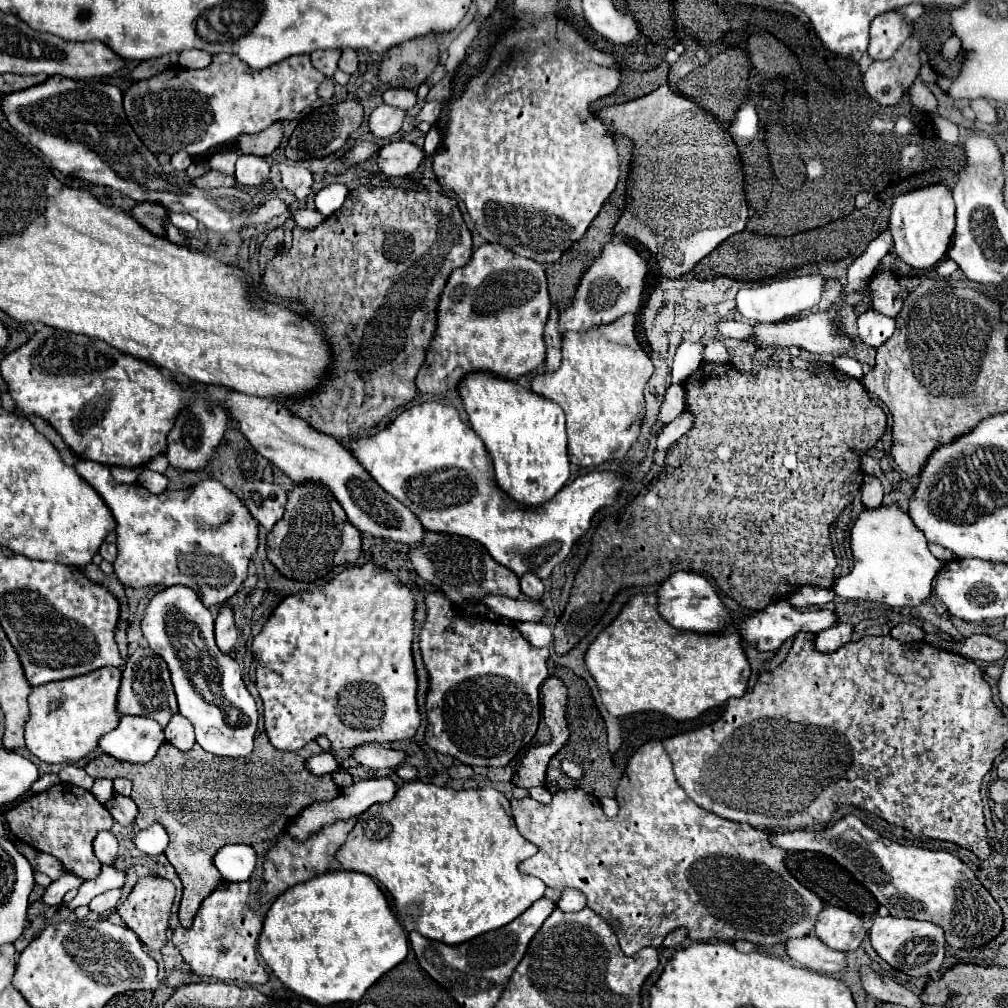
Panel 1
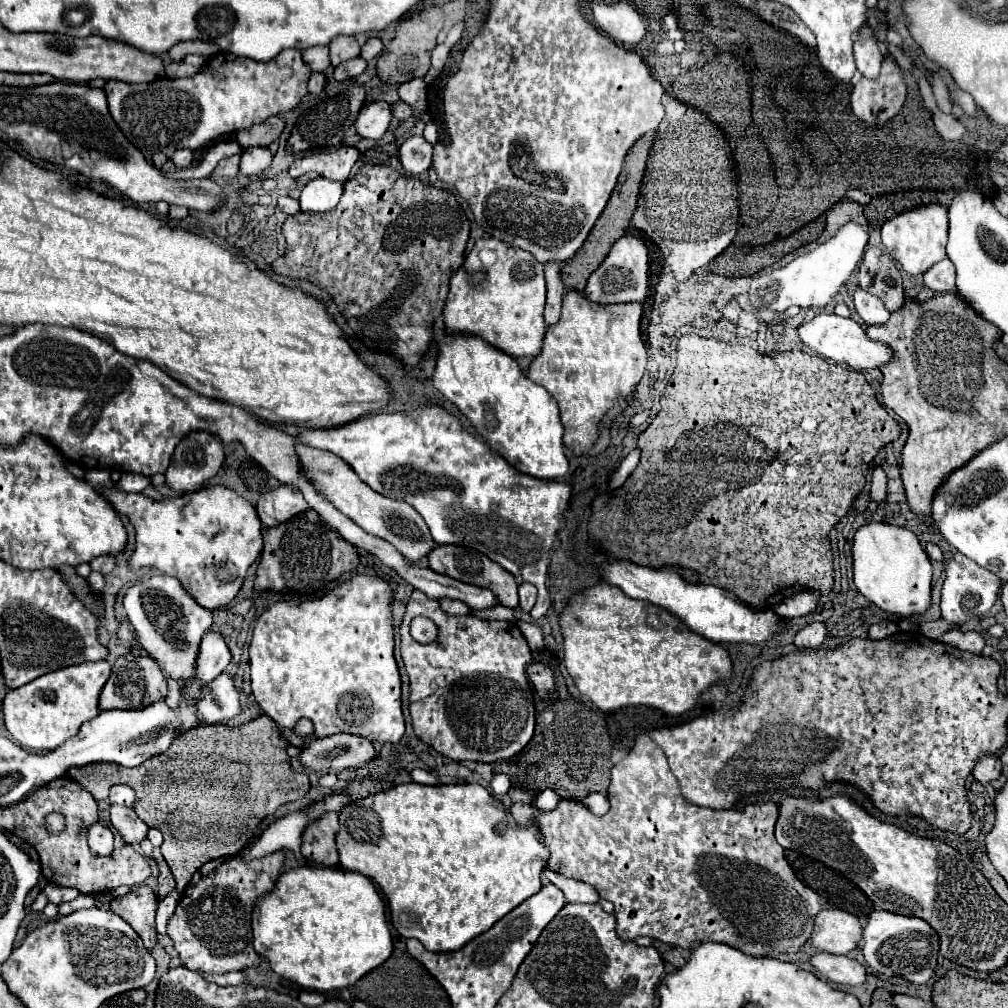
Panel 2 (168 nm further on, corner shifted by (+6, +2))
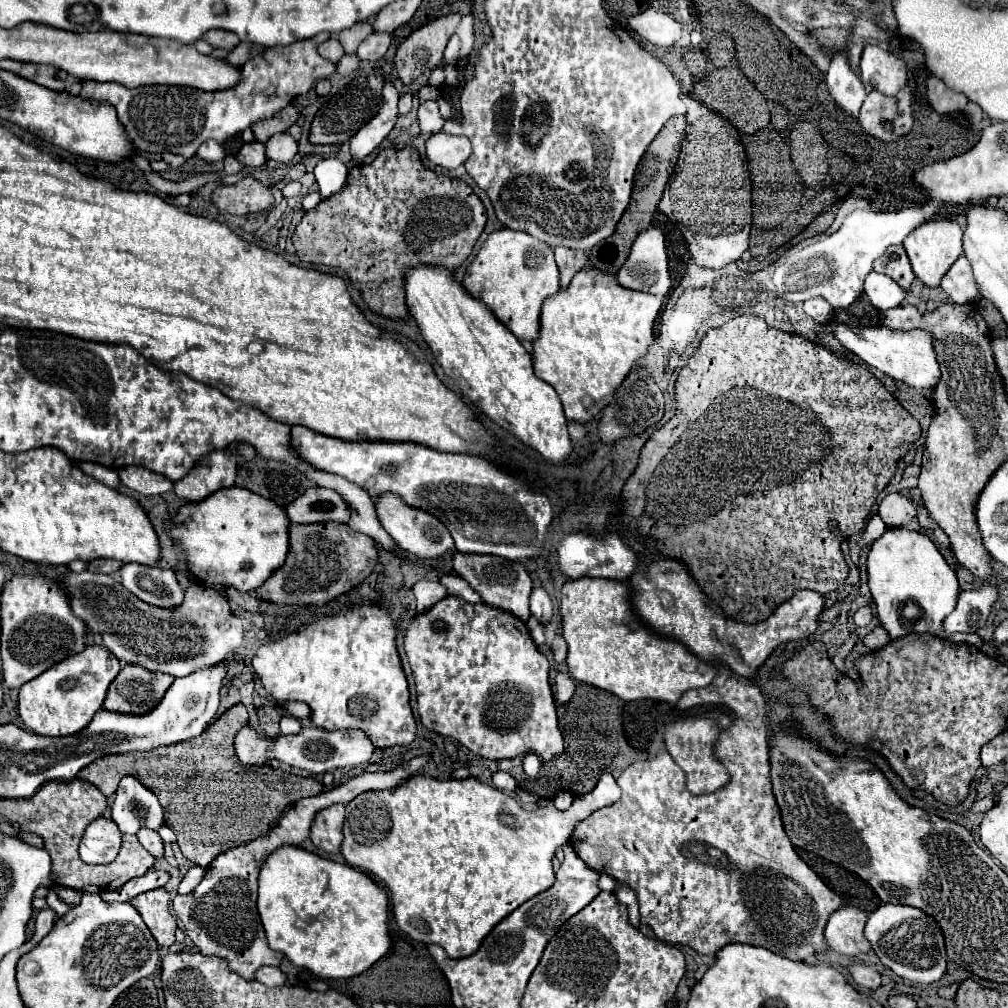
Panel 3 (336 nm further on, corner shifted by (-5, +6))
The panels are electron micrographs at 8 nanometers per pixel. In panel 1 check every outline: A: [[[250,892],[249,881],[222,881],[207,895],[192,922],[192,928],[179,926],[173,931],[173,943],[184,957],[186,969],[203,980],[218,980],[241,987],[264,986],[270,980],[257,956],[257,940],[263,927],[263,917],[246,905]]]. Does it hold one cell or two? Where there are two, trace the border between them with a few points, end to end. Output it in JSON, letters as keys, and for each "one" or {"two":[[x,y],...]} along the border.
{"A":"one"}

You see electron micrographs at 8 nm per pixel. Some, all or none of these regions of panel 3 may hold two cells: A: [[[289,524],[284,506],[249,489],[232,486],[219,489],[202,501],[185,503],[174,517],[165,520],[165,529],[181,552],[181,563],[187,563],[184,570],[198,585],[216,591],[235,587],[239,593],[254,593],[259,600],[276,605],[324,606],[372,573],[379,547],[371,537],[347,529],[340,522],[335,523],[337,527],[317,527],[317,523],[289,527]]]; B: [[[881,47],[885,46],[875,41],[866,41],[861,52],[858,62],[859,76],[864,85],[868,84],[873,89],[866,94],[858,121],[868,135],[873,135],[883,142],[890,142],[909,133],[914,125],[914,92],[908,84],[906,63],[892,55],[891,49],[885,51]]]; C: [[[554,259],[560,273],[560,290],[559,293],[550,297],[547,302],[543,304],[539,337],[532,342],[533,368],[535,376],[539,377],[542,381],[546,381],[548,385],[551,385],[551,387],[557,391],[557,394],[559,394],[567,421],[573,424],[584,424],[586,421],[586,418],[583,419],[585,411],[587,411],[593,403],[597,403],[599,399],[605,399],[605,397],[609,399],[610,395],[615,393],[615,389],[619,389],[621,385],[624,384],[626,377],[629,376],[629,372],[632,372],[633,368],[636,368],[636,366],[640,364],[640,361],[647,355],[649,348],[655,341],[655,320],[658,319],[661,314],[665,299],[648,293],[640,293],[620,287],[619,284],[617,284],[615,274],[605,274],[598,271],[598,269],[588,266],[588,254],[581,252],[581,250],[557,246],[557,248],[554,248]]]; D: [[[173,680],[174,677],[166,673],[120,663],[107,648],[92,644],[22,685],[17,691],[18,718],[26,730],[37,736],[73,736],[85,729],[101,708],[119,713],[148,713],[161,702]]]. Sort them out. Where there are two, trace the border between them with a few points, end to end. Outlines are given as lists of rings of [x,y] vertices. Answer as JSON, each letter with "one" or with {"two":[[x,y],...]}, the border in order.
{"A":{"two":[[289,527],[287,529],[288,548],[284,560],[254,593]]},"B":{"two":[[907,84],[893,96],[873,88]]},"C":{"two":[[587,265],[572,277],[565,289],[560,290]]},"D":{"two":[[121,663],[120,671],[108,686],[101,705],[102,707]]}}

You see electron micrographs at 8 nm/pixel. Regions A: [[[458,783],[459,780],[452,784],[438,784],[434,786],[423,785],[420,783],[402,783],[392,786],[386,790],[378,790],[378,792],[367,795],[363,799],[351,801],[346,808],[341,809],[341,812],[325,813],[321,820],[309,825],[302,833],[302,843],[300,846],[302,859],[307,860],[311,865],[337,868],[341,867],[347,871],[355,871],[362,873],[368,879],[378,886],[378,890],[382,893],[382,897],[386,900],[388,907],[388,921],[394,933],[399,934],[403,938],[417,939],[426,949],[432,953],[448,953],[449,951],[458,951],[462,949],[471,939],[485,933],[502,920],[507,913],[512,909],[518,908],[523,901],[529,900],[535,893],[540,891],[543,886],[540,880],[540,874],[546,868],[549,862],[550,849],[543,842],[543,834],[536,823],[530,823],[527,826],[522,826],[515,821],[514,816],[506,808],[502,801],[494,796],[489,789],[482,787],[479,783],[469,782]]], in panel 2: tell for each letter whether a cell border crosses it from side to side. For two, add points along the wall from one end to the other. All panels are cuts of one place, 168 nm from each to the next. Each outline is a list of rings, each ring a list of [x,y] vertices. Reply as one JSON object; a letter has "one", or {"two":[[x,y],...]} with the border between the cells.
{"A":{"two":[[339,814],[338,827],[334,836],[339,866]]}}

